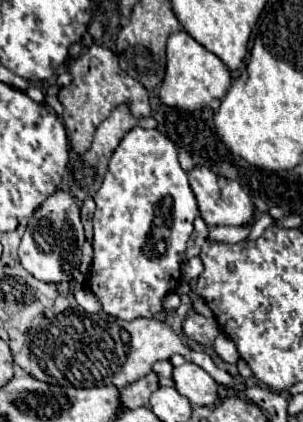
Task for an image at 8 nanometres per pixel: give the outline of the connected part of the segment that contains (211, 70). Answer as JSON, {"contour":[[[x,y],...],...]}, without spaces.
{"contour":[[[180,30],[168,38],[166,72],[158,88],[158,98],[162,104],[170,108],[182,108],[182,110],[204,108],[212,100],[218,100],[228,92],[230,76],[232,76],[230,70],[222,64],[218,56],[214,56],[202,44],[198,44],[188,32]]]}

